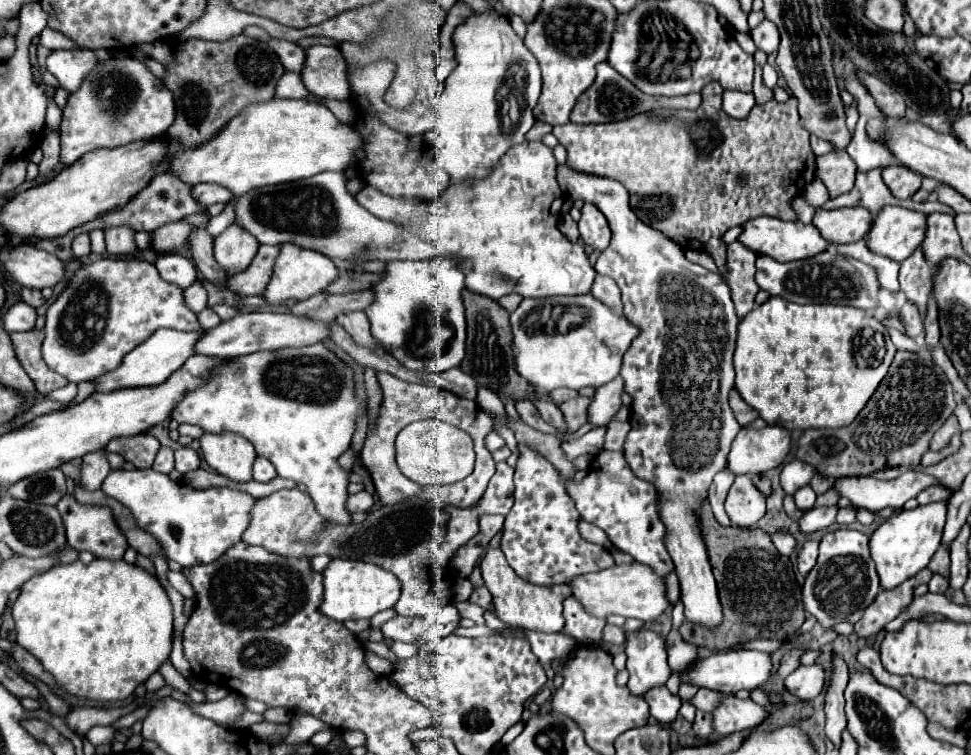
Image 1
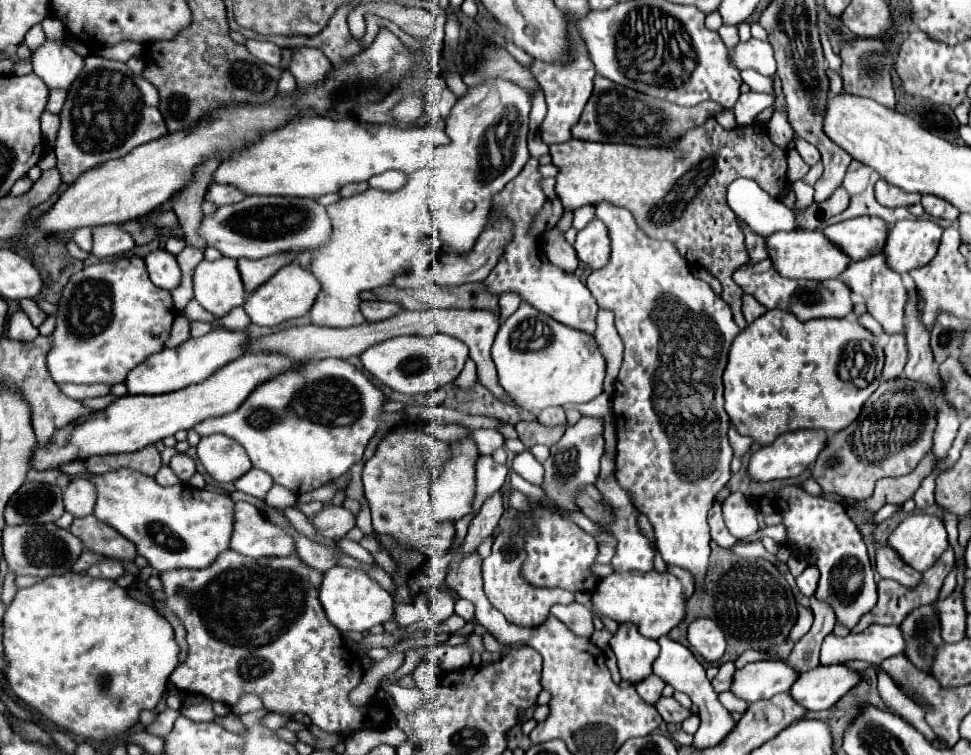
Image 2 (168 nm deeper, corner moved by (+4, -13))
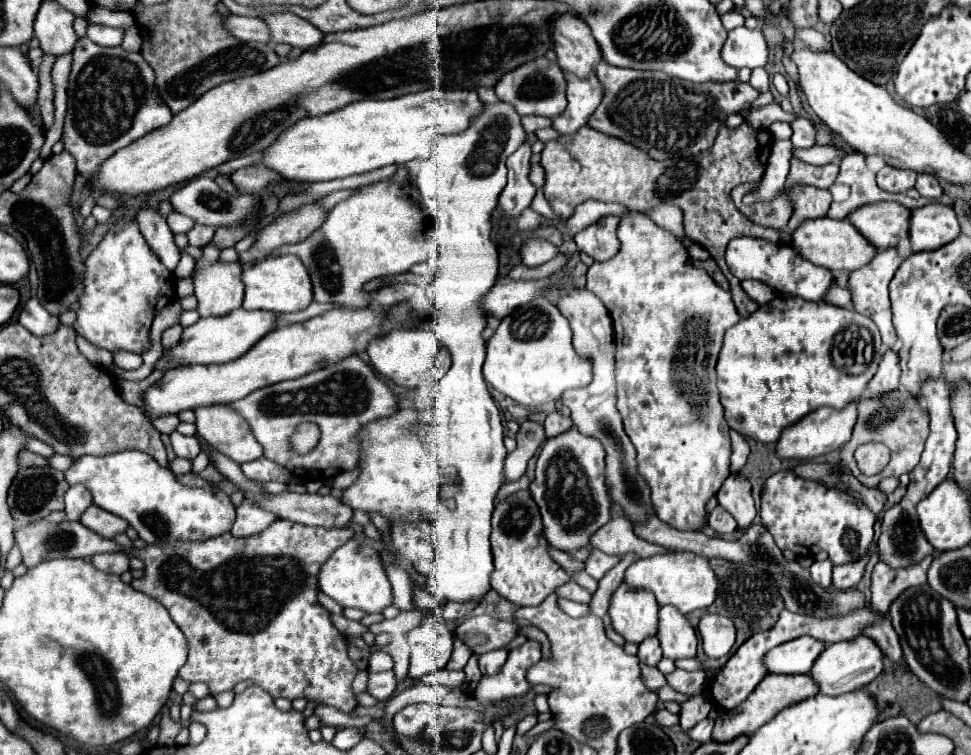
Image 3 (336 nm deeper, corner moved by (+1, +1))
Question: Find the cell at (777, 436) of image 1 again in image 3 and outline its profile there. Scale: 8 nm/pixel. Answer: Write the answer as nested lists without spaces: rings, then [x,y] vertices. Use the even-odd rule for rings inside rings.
[[[850,402],[848,406],[844,406],[842,410],[830,408],[830,406],[822,406],[814,412],[810,412],[808,416],[804,416],[802,420],[798,420],[796,424],[792,424],[790,428],[786,428],[778,440],[776,446],[776,454],[778,458],[794,458],[794,460],[812,460],[816,456],[828,454],[836,448],[842,448],[850,436],[852,436],[852,428],[856,424],[858,418],[858,402]]]

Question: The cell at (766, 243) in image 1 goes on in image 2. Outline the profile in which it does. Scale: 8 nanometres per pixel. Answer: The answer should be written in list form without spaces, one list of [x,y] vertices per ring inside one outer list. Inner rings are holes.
[[[793,230],[793,232],[775,232],[767,236],[767,252],[773,262],[773,268],[785,278],[807,278],[807,280],[827,280],[837,278],[843,272],[843,266],[851,262],[835,244],[831,244],[823,232],[811,230]]]

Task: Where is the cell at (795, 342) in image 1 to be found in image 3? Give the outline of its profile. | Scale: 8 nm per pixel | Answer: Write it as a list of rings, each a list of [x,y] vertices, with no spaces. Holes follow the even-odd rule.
[[[778,296],[772,302],[760,306],[748,318],[742,318],[724,334],[716,364],[718,394],[724,406],[724,418],[728,426],[744,438],[776,444],[784,428],[792,426],[812,410],[820,406],[844,408],[846,404],[860,398],[880,360],[880,332],[868,316],[826,302],[808,302],[800,296]]]

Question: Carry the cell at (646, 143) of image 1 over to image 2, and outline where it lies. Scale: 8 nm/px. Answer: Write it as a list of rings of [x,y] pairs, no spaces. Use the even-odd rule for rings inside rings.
[[[709,118],[703,126],[689,130],[683,138],[679,136],[679,140],[663,148],[633,148],[627,144],[599,144],[571,138],[563,144],[551,144],[551,158],[559,168],[555,192],[565,210],[577,210],[579,206],[603,200],[625,206],[647,236],[671,242],[687,262],[707,268],[721,282],[721,298],[727,300],[735,324],[743,330],[747,326],[741,312],[743,290],[735,284],[733,272],[747,264],[747,250],[737,216],[725,202],[725,190],[731,180],[745,176],[759,182],[775,198],[779,198],[779,180],[781,196],[789,192],[787,150],[773,146],[771,140],[765,144],[767,138],[755,126],[725,130],[715,118]],[[717,138],[721,146],[717,152],[701,146],[701,142],[709,144]]]

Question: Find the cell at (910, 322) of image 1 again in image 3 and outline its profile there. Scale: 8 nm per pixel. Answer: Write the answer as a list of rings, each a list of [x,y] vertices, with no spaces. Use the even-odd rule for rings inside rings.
[[[888,350],[884,360],[878,366],[878,372],[868,384],[868,390],[872,396],[886,394],[892,390],[898,390],[898,380],[900,380],[900,368],[898,368],[898,354]]]

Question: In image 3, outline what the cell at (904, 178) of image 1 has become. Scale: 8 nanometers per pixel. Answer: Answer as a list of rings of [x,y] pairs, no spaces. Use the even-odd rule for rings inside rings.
[[[884,166],[878,174],[878,186],[886,192],[906,192],[910,188],[914,188],[916,184],[916,172],[910,170],[900,170],[900,168],[892,168],[892,166]]]

